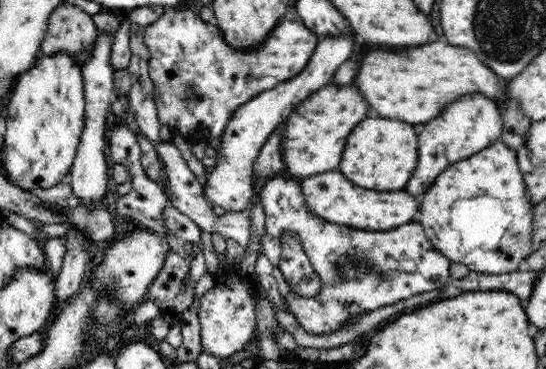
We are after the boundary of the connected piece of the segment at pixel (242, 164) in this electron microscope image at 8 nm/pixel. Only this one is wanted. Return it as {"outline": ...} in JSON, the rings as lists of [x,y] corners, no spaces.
{"outline":[[[323,36],[317,43],[315,52],[309,58],[307,66],[289,80],[280,82],[275,88],[265,90],[259,93],[253,100],[243,103],[235,114],[227,122],[225,134],[222,134],[221,140],[221,158],[217,168],[209,174],[207,186],[205,186],[204,200],[209,200],[208,205],[217,204],[225,208],[227,212],[244,212],[252,208],[251,198],[254,190],[252,180],[249,180],[249,174],[253,179],[253,163],[259,158],[262,147],[266,145],[271,133],[283,124],[294,108],[319,90],[329,80],[333,78],[333,72],[347,60],[351,58],[355,48],[355,40],[351,38],[339,38],[333,36]]]}

